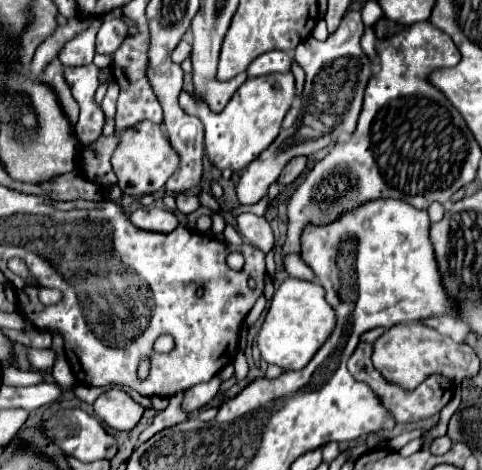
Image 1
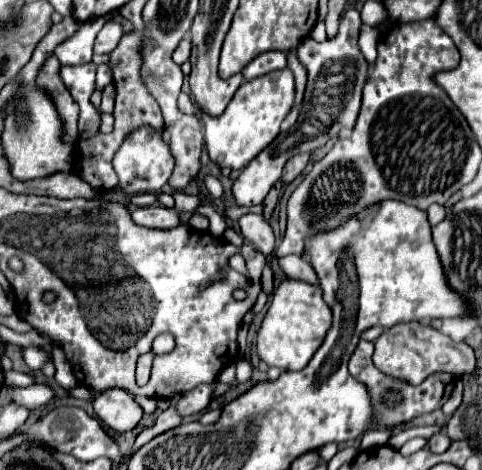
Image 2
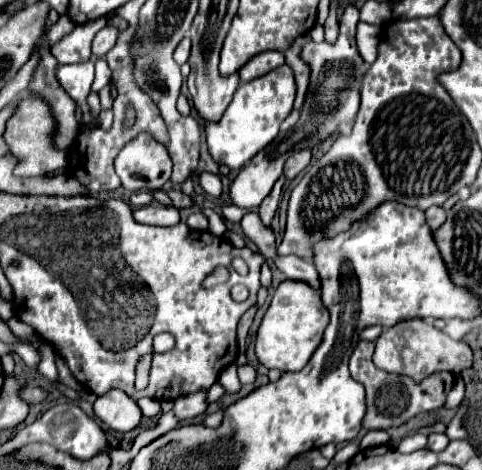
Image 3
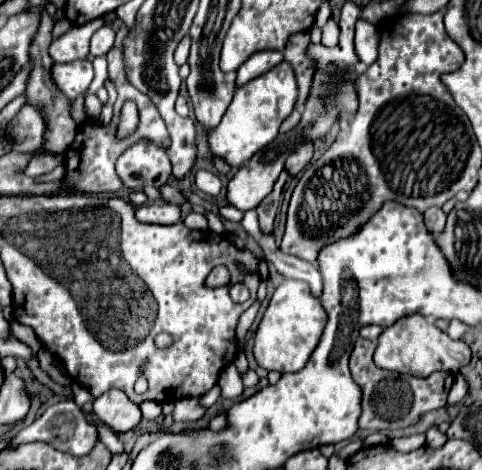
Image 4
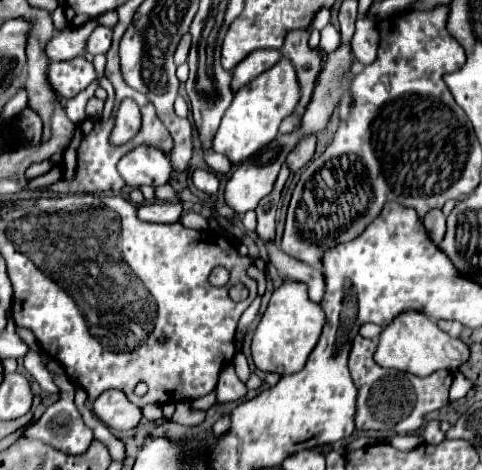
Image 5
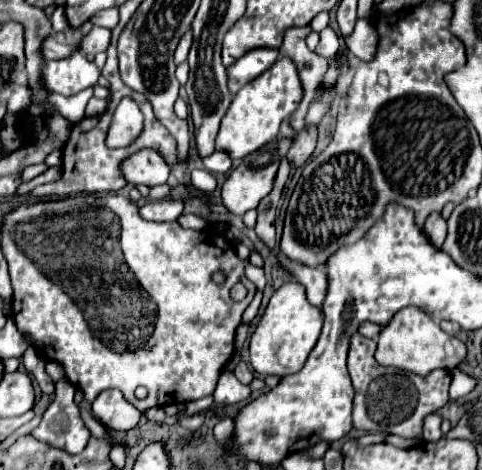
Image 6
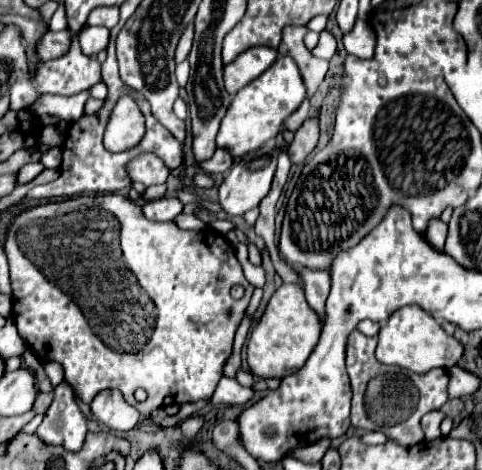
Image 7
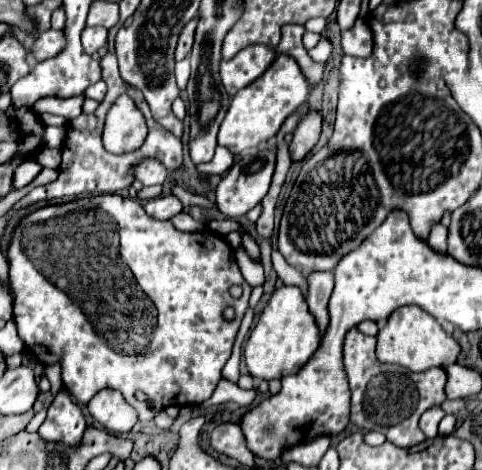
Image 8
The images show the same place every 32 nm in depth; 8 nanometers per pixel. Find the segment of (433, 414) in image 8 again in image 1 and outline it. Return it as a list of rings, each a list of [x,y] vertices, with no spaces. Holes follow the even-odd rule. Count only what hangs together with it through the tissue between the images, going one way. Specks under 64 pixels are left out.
[[[438,436],[430,442],[430,452],[432,454],[444,454],[444,452],[450,450],[450,446],[452,446],[452,442],[450,442],[448,436]]]

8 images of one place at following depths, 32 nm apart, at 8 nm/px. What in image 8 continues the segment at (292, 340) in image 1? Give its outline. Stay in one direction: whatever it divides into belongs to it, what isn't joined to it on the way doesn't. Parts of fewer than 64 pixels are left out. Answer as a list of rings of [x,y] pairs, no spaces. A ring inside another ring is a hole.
[[[280,286],[260,314],[244,348],[246,370],[254,378],[274,380],[296,374],[316,352],[320,334],[298,286]]]

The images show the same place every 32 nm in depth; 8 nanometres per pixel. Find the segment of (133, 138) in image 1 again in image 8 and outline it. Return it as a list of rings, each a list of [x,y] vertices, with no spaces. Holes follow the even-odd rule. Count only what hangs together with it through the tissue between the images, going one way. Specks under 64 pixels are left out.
[[[154,158],[142,160],[136,168],[134,168],[136,180],[140,180],[144,186],[154,186],[154,184],[164,184],[164,180],[168,178],[168,170]]]

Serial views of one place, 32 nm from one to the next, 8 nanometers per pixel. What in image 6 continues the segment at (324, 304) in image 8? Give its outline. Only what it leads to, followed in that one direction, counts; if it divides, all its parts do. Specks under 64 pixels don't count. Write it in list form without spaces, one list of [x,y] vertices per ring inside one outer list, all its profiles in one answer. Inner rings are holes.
[[[278,252],[278,262],[292,272],[292,276],[306,288],[306,298],[312,306],[322,310],[322,302],[328,290],[328,276],[326,276],[326,268],[308,268],[296,262],[286,260],[286,256],[282,252]]]

